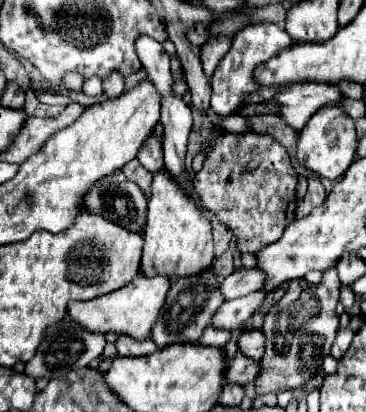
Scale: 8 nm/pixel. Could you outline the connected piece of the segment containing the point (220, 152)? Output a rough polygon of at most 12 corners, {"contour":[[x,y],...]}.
{"contour":[[270,135],[204,141],[202,209],[240,253],[296,217],[298,175]]}

